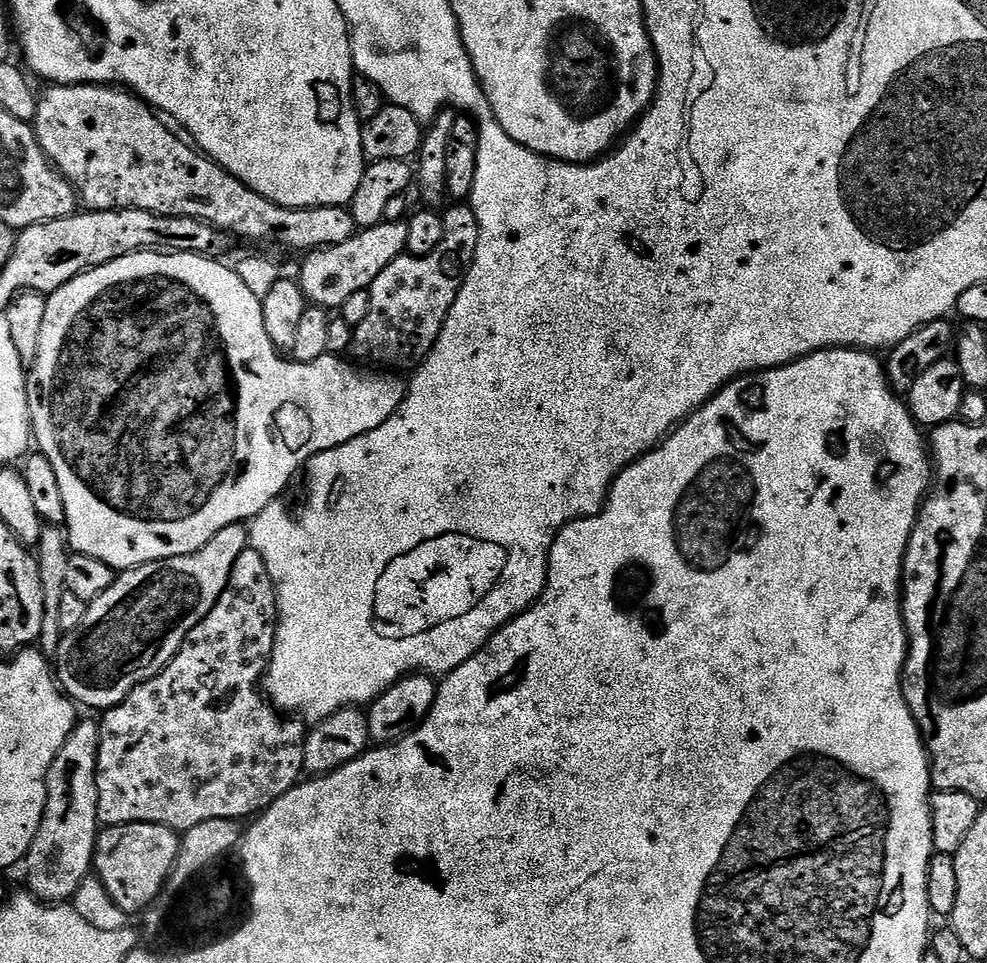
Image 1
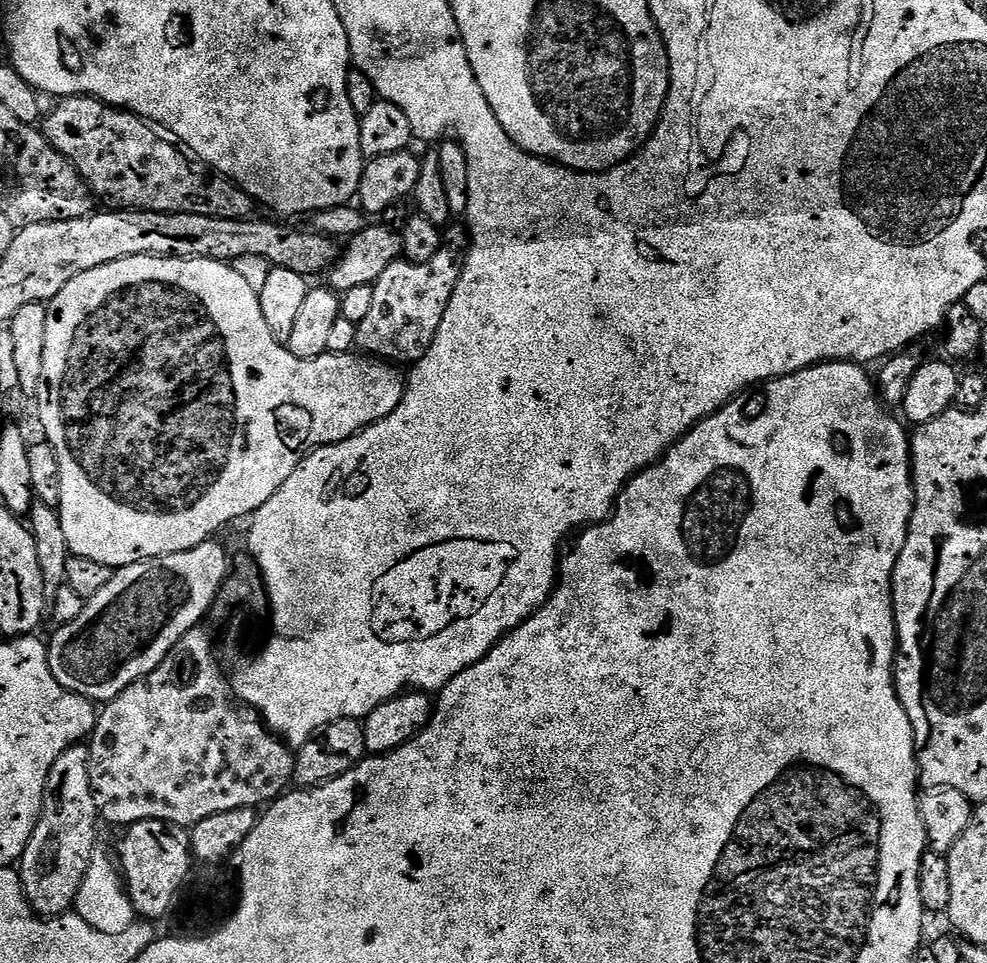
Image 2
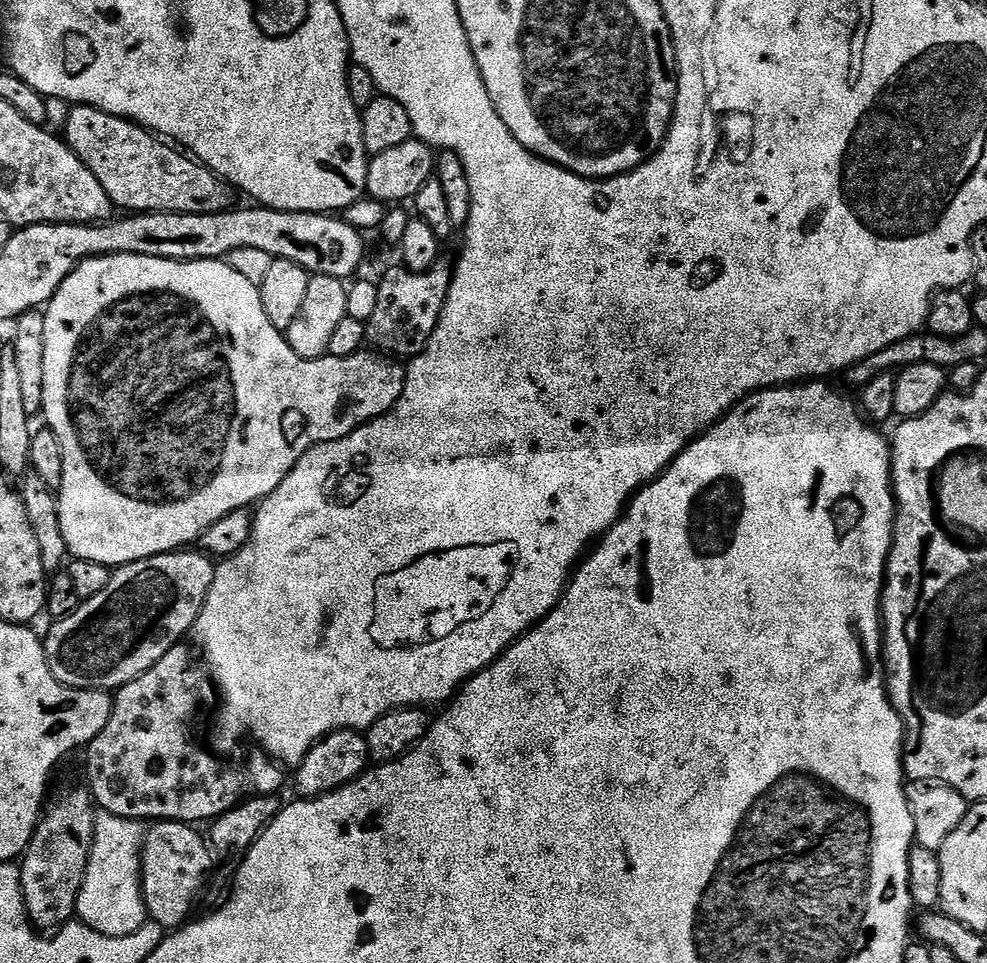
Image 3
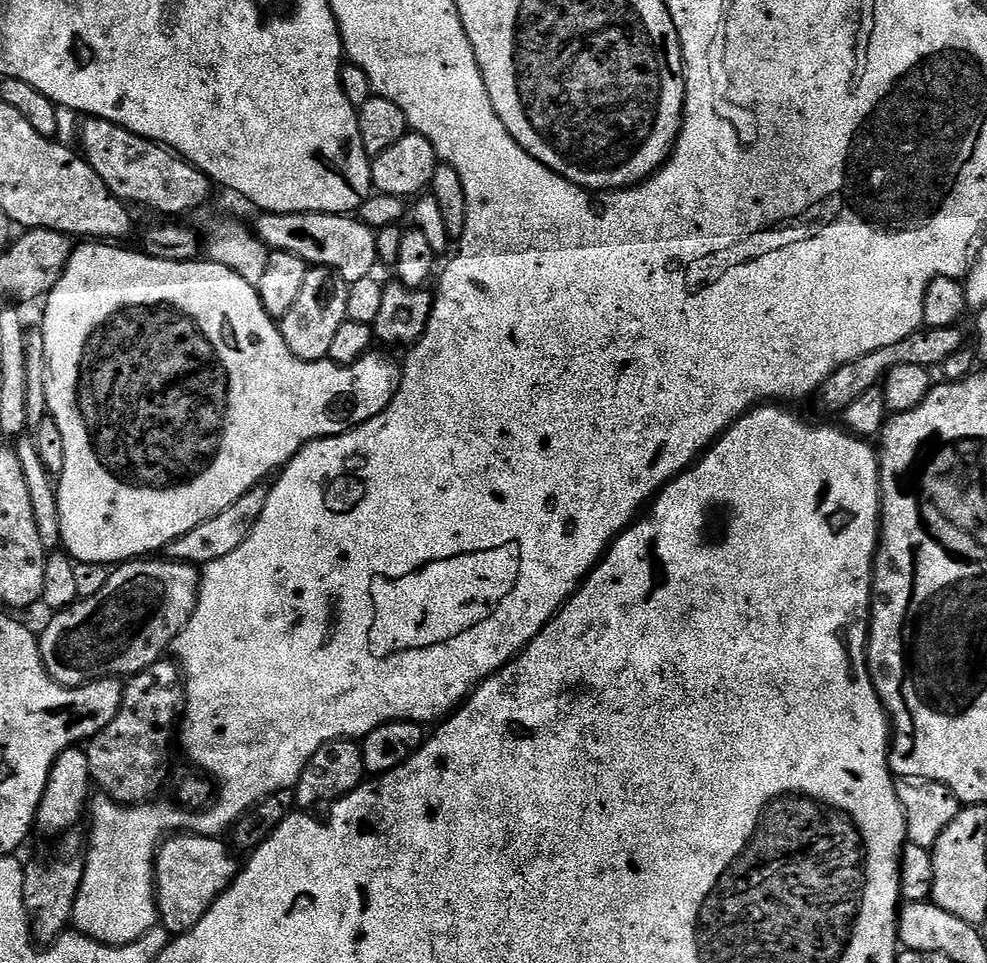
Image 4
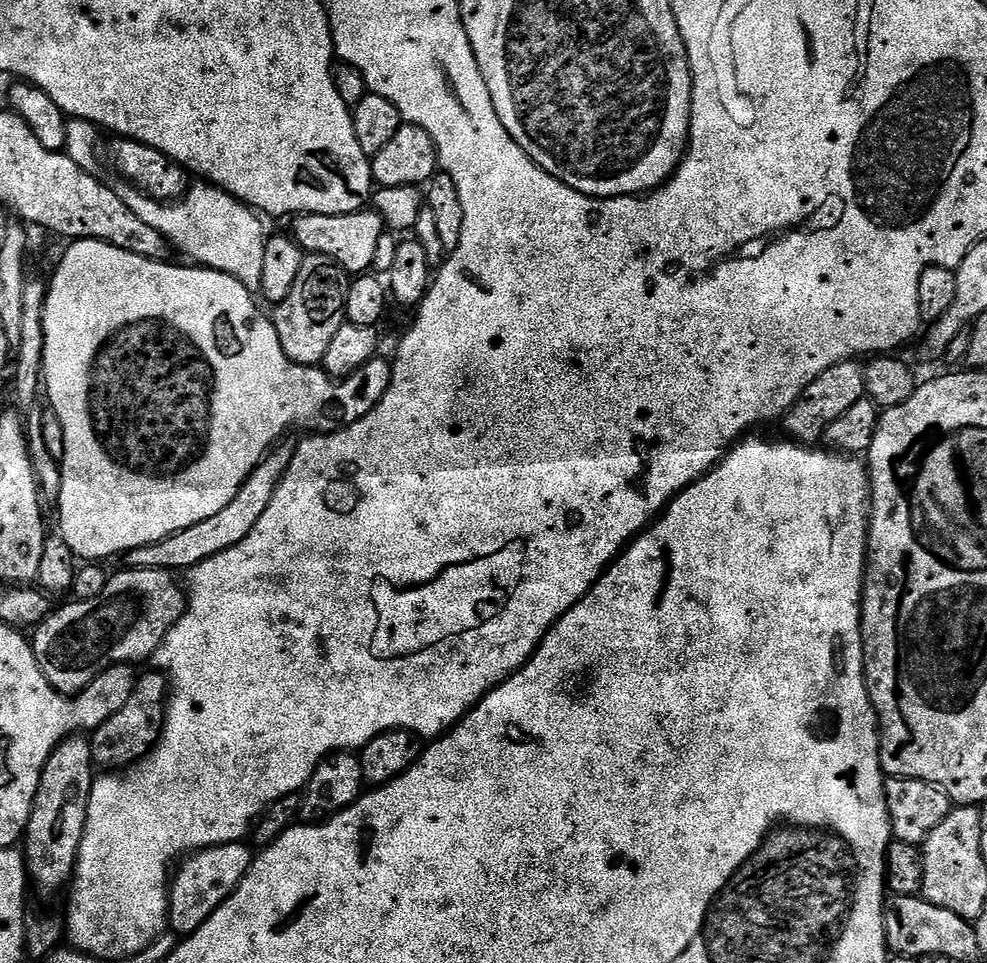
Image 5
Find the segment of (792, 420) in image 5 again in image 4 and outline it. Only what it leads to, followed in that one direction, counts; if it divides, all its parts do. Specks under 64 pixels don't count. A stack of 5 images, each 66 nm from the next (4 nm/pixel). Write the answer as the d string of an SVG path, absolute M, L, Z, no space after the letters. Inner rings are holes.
M921 326L918 330L914 330L914 334L906 334L906 338L901 338L899 342L894 342L891 346L882 346L882 350L874 350L870 354L862 354L862 358L834 370L834 374L830 374L828 381L818 389L818 397L820 396L826 411L842 414L858 397L866 394L866 390L877 387L894 366L922 366L929 370L935 369L935 364L936 367L943 366L946 358L958 354L958 350L966 347L962 329L960 326L955 328Z

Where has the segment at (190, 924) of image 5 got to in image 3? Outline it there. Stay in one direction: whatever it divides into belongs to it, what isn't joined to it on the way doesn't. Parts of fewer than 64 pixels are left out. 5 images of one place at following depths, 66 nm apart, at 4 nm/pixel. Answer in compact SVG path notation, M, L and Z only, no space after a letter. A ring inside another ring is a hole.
M157 820L145 831L144 851L140 858L144 909L150 920L165 930L179 930L189 923L192 903L204 888L204 879L212 868L213 849L191 824L177 820Z

